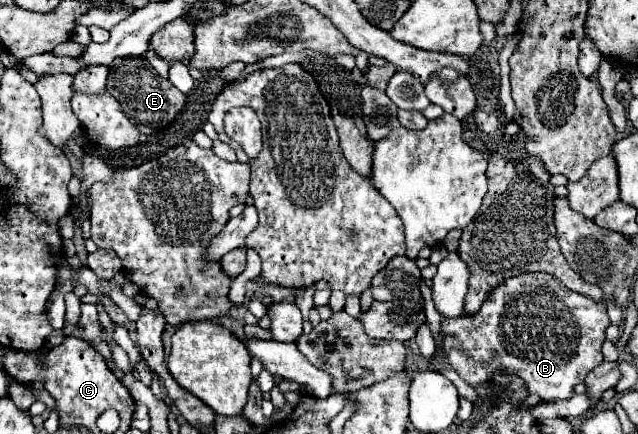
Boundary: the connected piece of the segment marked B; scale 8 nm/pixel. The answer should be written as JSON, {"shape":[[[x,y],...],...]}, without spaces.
{"shape":[[[524,273],[520,277],[510,277],[492,289],[478,313],[442,319],[442,357],[436,351],[426,363],[428,369],[440,371],[440,363],[446,361],[472,387],[490,383],[496,373],[512,375],[526,383],[530,395],[538,395],[542,401],[562,401],[570,399],[574,387],[604,361],[602,343],[606,341],[604,333],[608,327],[610,319],[604,303],[570,291],[562,281],[556,281],[556,277],[548,273]]]}

